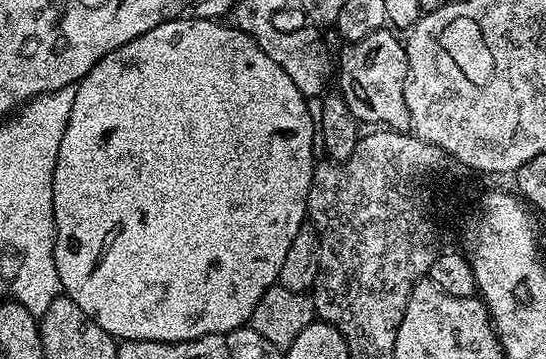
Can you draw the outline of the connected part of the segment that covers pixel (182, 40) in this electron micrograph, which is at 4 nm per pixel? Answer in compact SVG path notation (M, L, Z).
M183 18L167 19L161 25L149 29L149 33L141 33L141 37L133 37L133 41L113 49L113 53L101 57L101 61L97 61L97 65L93 65L93 69L89 69L89 73L85 73L85 77L75 84L75 96L73 97L73 109L69 113L69 125L65 125L65 137L61 137L61 149L57 149L57 161L53 169L55 264L57 265L57 273L63 291L66 298L71 299L77 305L81 305L81 309L85 309L85 313L89 313L89 317L93 317L93 321L97 321L97 325L101 325L101 329L105 329L119 341L144 339L145 341L161 341L162 343L180 343L186 339L196 339L202 335L226 336L228 331L244 326L250 320L257 301L261 301L261 297L268 289L276 286L281 273L281 265L285 261L285 253L289 253L289 245L293 245L293 237L297 237L297 229L301 229L308 218L307 198L309 197L311 178L315 172L317 162L316 156L311 156L315 147L317 151L317 123L313 118L312 108L311 111L307 108L308 96L303 95L301 90L293 85L293 80L289 77L289 74L285 73L285 70L281 69L272 58L267 57L254 40L236 26L228 25L226 27L225 24L214 23L211 19Z

